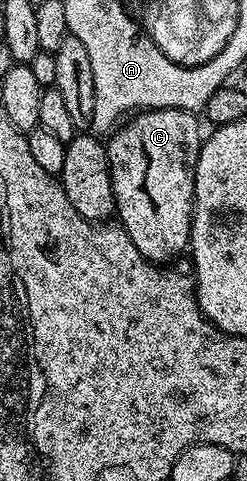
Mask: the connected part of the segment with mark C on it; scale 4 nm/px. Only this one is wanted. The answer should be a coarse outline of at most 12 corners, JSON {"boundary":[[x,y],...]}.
{"boundary":[[139,110],[105,141],[117,223],[159,266],[187,251],[204,131]]}

